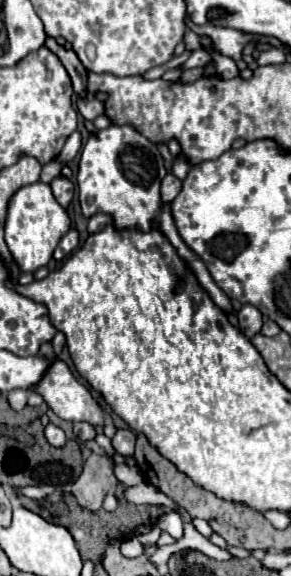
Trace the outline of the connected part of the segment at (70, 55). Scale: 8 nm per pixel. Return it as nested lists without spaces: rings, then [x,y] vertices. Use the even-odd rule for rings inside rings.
[[[47,37],[47,39],[45,39],[45,47],[51,49],[51,51],[59,57],[59,61],[65,65],[65,69],[67,69],[71,81],[73,81],[75,93],[77,93],[79,97],[85,97],[85,67],[81,65],[79,57],[77,57],[73,51],[61,47],[53,37]]]

